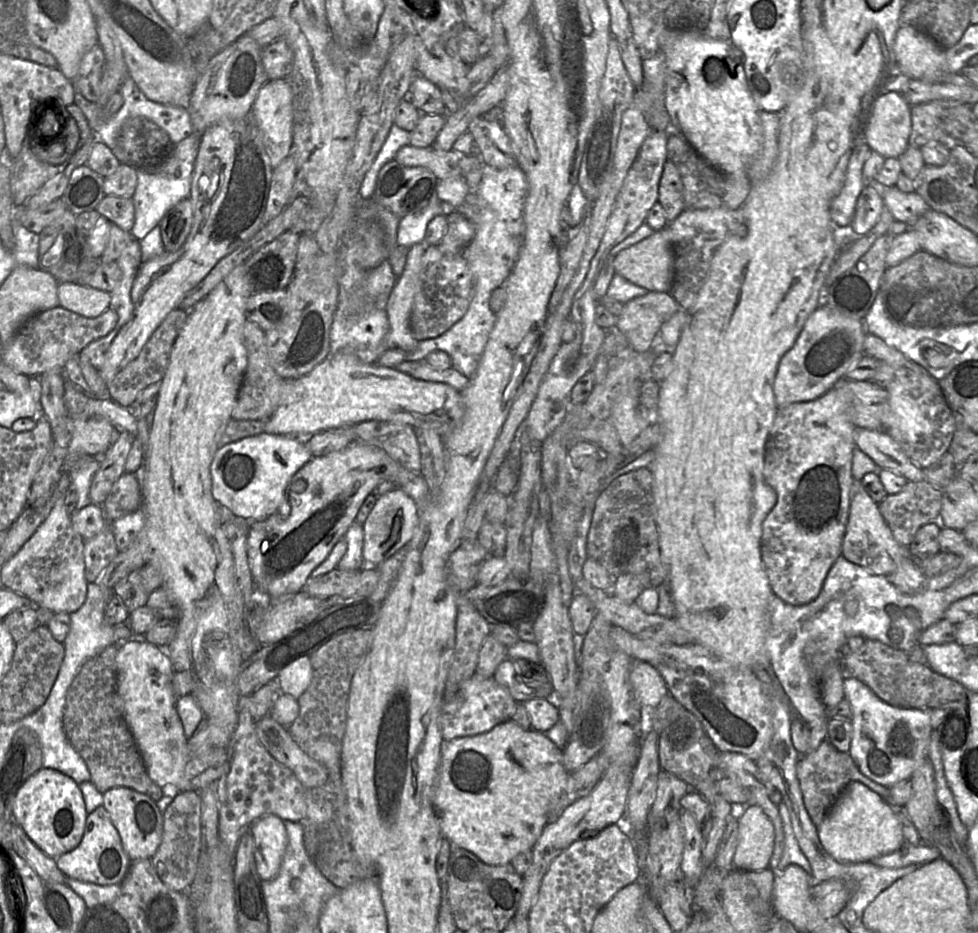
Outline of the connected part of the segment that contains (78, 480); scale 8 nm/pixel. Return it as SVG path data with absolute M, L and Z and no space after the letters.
M86 455L79 459L74 467L69 467L70 489L75 489L78 494L77 510L81 510L92 503L90 487L95 474L101 466L101 459L102 457Z

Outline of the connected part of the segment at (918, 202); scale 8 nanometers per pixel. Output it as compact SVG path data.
M895 186L881 188L884 206L891 212L894 220L912 228L930 206L916 192L904 193Z

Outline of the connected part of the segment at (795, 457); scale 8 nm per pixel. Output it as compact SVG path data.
M837 384L815 400L778 407L767 439L764 478L776 492L777 502L762 524L761 559L774 594L794 606L818 597L829 570L842 554L854 482L852 460L857 427L853 423L853 407L852 392Z

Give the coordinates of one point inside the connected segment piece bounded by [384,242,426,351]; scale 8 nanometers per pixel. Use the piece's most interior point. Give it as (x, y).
(400, 301)

